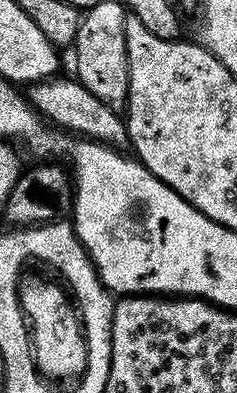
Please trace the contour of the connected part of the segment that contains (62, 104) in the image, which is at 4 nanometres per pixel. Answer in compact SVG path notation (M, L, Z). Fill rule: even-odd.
M76 78L61 79L39 80L35 84L28 85L27 99L38 114L50 125L81 138L95 140L106 146L129 144L129 129L126 128L124 119L114 108L103 106L103 102L99 102L99 98L95 98L95 94L91 94L91 90L84 88Z

